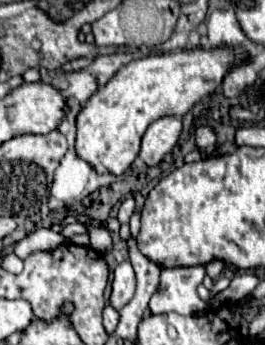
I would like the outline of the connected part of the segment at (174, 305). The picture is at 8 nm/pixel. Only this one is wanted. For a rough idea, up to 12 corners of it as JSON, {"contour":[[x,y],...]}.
{"contour":[[202,265],[162,269],[150,311],[202,315]]}

